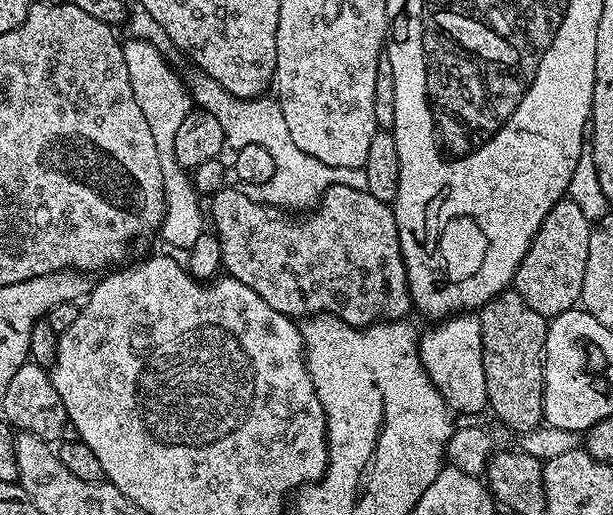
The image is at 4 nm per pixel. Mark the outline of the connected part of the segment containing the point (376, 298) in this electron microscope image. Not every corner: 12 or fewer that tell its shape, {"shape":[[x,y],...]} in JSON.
{"shape":[[209,196],[229,278],[295,321],[411,314],[394,208]]}

